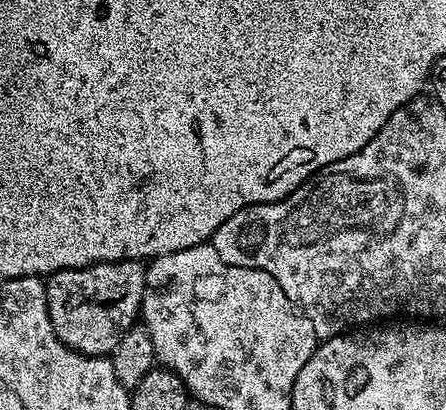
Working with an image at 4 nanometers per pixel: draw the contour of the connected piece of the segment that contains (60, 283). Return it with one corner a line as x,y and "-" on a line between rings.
122,259
119,263
93,263
90,267
77,267
57,271
45,280
46,304
56,329
56,337
81,355
109,356
120,345
120,337
139,322
142,298
146,292
146,263
137,259

